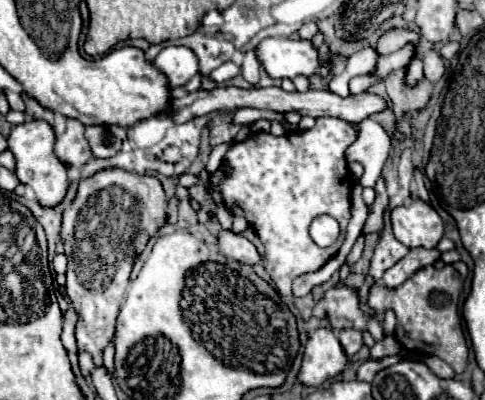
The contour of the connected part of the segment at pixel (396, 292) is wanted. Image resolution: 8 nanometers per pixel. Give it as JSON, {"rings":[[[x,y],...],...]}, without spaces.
{"rings":[[[425,266],[417,270],[411,278],[407,278],[397,288],[387,288],[383,284],[371,284],[367,304],[377,312],[385,314],[387,310],[395,312],[397,326],[395,326],[395,338],[397,342],[417,354],[433,354],[443,358],[457,374],[461,374],[467,366],[467,344],[461,330],[459,314],[457,314],[457,302],[459,302],[459,290],[461,280],[453,266],[443,266],[437,270],[435,266]]]}

